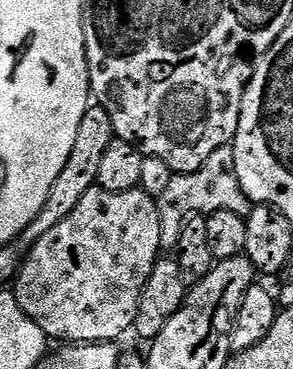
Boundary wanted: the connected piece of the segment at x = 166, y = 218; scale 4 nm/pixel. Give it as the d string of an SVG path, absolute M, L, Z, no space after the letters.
M228 146L221 150L213 150L209 154L205 166L196 172L184 172L172 175L165 194L157 197L159 217L161 218L161 249L174 250L183 229L183 223L191 216L212 216L215 212L232 212L246 218L252 210L251 199L241 190L241 182L237 178L237 162L235 149Z

